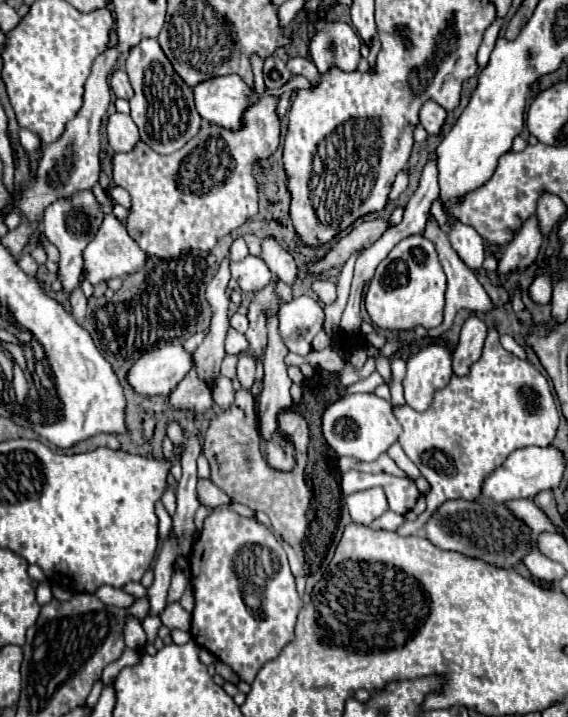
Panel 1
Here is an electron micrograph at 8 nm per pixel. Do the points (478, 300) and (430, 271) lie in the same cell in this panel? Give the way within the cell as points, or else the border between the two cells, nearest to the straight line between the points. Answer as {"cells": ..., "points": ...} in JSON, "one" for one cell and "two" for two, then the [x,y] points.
{"cells":"two","points":[[423,234],[426,239],[434,243],[447,279],[444,322],[440,327],[428,330]]}

